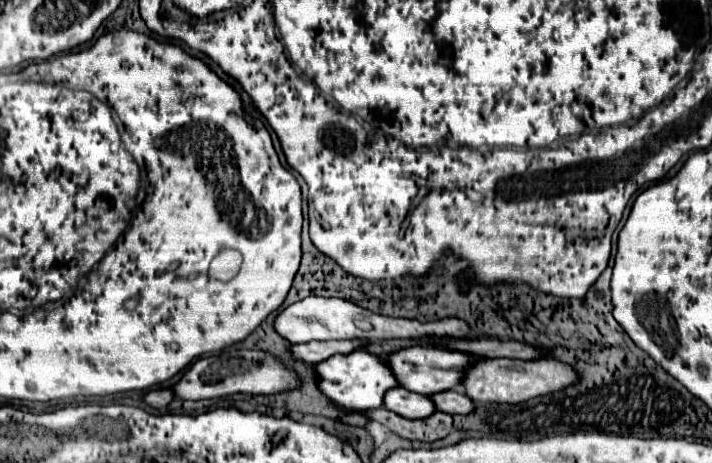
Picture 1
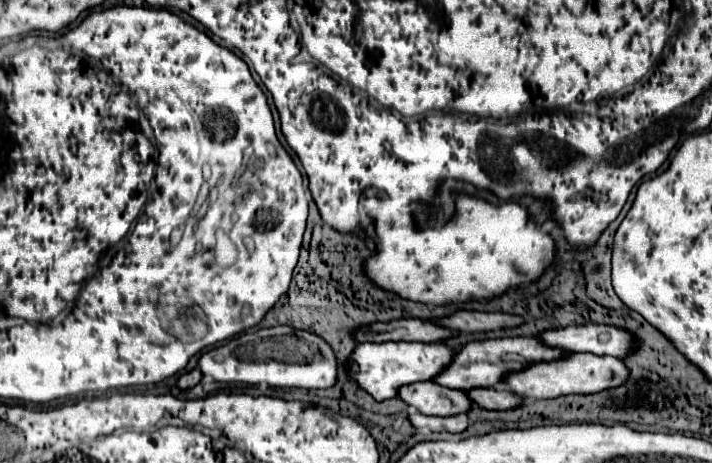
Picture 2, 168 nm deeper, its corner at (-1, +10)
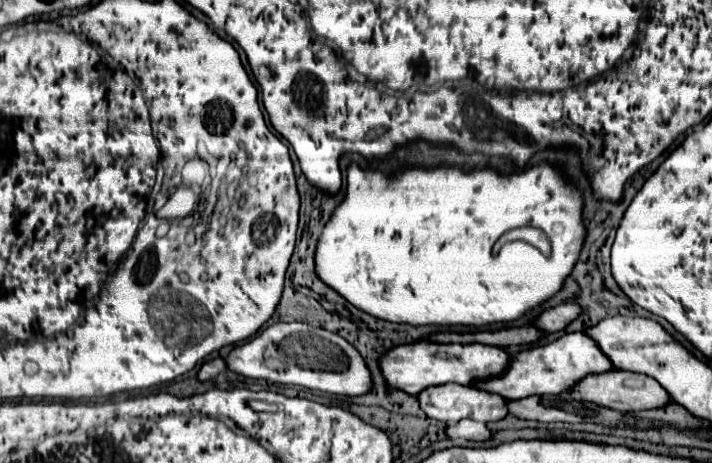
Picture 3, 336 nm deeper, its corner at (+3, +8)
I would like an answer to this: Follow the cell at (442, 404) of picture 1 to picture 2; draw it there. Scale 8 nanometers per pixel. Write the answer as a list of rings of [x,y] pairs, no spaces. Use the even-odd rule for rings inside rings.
[[[479,387],[467,391],[469,399],[483,409],[511,409],[519,405],[519,397],[501,387]]]

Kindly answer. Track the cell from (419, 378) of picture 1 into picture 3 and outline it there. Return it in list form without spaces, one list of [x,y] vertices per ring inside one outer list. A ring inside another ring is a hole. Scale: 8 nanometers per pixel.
[[[579,331],[579,333],[567,333],[549,345],[515,353],[511,359],[511,367],[507,367],[507,375],[499,379],[489,379],[483,385],[481,383],[475,385],[485,391],[503,395],[505,399],[523,399],[529,395],[539,395],[539,397],[561,395],[561,393],[571,393],[571,389],[587,375],[591,373],[599,375],[613,369],[615,369],[613,363],[609,361],[607,355],[603,355],[599,345],[585,331]]]

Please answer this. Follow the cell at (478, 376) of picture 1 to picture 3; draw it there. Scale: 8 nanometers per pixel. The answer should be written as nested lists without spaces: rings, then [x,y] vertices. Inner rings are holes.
[[[611,371],[611,375],[589,375],[587,379],[583,379],[583,383],[579,383],[579,387],[575,387],[573,393],[579,393],[581,399],[587,399],[595,405],[601,407],[609,407],[615,411],[647,411],[647,409],[661,409],[667,407],[673,399],[671,395],[651,377],[643,375],[643,373],[633,373],[633,371]]]

